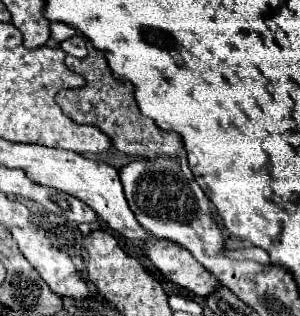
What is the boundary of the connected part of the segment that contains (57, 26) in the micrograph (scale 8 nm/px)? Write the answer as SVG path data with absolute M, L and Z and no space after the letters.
M52 23L52 25L50 25L50 37L56 39L58 43L62 43L62 41L74 37L74 35L76 35L76 31L74 31L72 27L64 25L64 23Z

